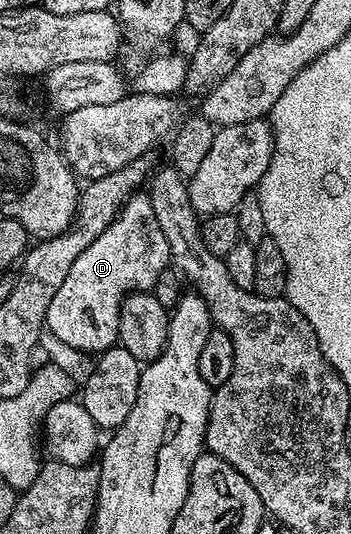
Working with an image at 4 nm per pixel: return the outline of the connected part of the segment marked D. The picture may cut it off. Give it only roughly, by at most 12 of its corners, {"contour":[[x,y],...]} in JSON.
{"contour":[[138,193],[79,257],[45,314],[77,351],[118,342],[122,303],[170,266]]}

